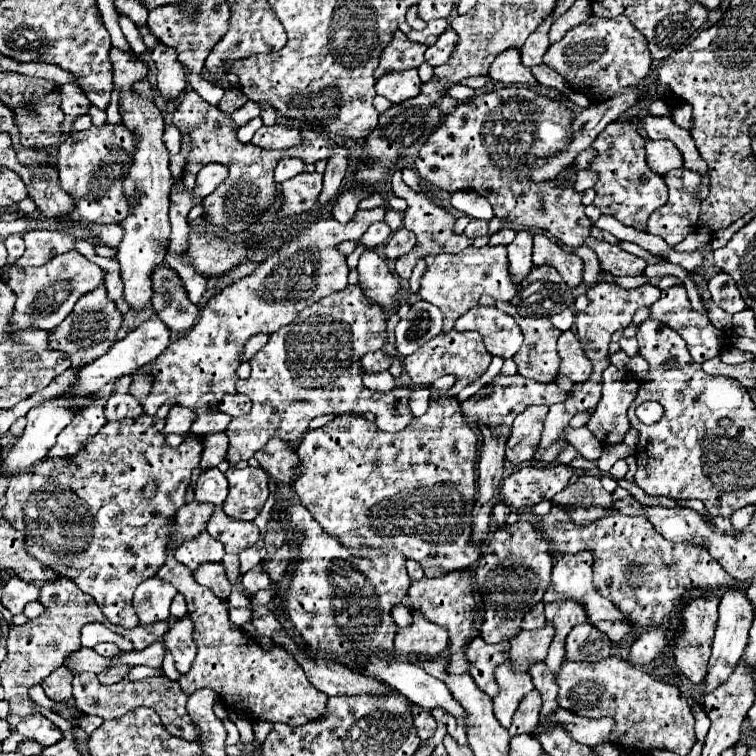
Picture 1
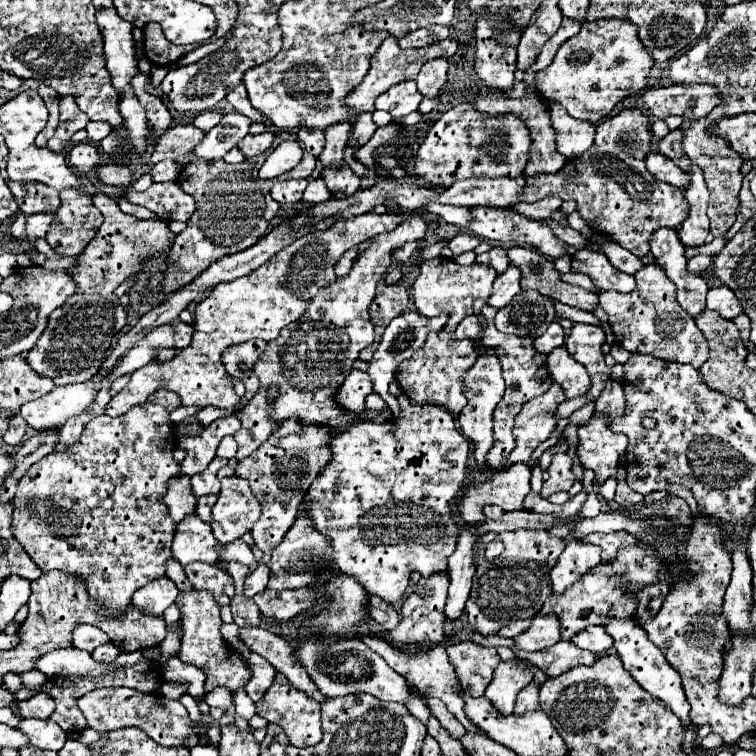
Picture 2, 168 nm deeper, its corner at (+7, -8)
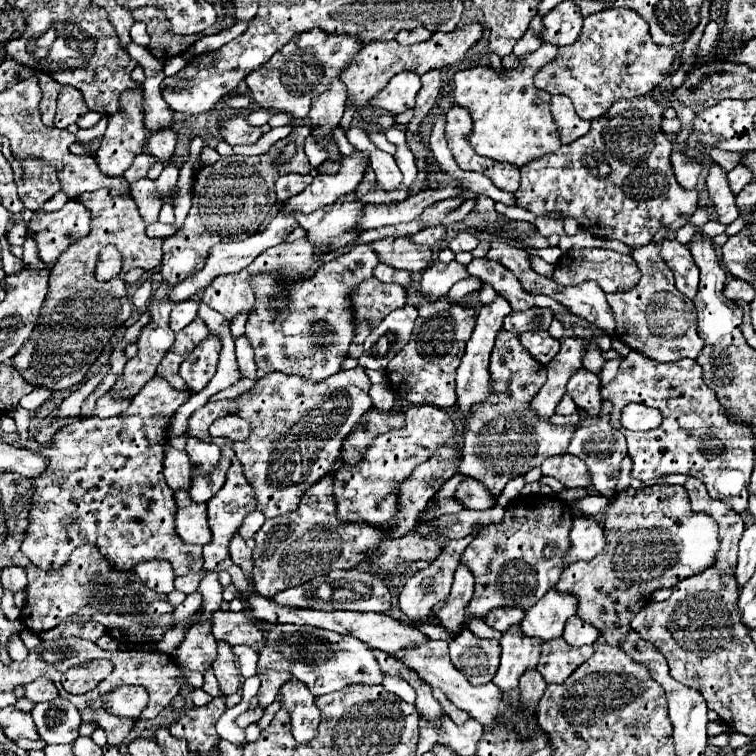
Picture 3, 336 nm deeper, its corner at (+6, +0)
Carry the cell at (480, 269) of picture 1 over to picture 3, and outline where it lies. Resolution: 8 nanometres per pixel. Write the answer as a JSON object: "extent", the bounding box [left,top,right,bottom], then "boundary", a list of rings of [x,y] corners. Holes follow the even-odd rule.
{"extent":[421,260,469,300],"boundary":[[[455,260],[449,264],[435,262],[421,276],[421,296],[427,300],[445,298],[447,292],[451,290],[451,286],[465,278],[469,278],[469,272],[463,264],[459,264]]]}

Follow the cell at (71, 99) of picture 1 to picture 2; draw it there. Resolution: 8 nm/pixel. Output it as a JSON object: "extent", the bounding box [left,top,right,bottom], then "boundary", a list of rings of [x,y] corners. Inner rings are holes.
{"extent":[48,96,90,152],"boundary":[[[64,96],[60,98],[60,124],[54,132],[54,136],[48,140],[48,148],[50,150],[58,150],[58,152],[66,152],[70,146],[70,136],[82,128],[86,128],[86,124],[90,122],[90,118],[78,110],[76,102],[72,96]]]}

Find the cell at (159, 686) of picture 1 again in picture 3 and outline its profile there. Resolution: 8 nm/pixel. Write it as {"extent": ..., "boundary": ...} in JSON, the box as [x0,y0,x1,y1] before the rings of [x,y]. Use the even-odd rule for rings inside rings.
{"extent":[101,686,149,720],"boundary":[[[119,686],[103,694],[101,700],[103,710],[107,710],[109,714],[137,720],[141,716],[141,710],[149,702],[149,694],[143,686]]]}

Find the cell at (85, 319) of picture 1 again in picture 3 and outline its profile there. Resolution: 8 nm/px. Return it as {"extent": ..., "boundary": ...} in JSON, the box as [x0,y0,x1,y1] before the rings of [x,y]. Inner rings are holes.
{"extent":[13,188,163,390],"boundary":[[[101,188],[81,194],[79,200],[93,214],[91,232],[81,238],[81,242],[69,246],[69,250],[65,250],[53,264],[49,294],[41,306],[37,326],[29,342],[25,342],[25,346],[21,346],[21,350],[13,356],[13,364],[17,364],[21,374],[25,374],[27,382],[33,382],[35,386],[49,386],[51,390],[77,386],[89,372],[91,364],[99,358],[105,344],[113,338],[115,330],[125,324],[133,312],[125,292],[123,272],[109,282],[99,282],[95,278],[95,266],[103,246],[113,244],[123,254],[121,270],[131,270],[135,266],[153,270],[161,264],[163,238],[149,238],[145,234],[147,224],[141,218],[133,198]]]}

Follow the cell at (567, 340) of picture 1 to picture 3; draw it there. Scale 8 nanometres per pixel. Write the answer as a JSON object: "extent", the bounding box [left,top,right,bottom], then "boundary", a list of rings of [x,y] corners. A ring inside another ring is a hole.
{"extent":[567,368,601,416],"boundary":[[[579,368],[573,372],[573,376],[567,382],[567,394],[573,398],[573,402],[587,410],[591,416],[599,414],[601,408],[601,384],[599,384],[599,376],[589,372],[587,368]]]}

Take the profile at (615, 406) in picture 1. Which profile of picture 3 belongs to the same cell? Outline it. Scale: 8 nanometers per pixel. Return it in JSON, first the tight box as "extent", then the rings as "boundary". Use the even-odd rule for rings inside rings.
{"extent":[567,418,627,498],"boundary":[[[607,418],[579,420],[567,452],[573,456],[579,456],[587,464],[591,478],[593,478],[593,488],[599,494],[603,494],[607,498],[611,498],[615,494],[615,478],[617,478],[615,474],[619,472],[619,464],[627,454],[627,442],[625,442],[623,434],[617,434],[617,430],[611,428]]]}

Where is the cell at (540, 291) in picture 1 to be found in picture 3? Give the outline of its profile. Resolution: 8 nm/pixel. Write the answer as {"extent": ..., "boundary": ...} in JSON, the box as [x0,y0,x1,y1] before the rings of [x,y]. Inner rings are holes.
{"extent":[503,306,553,332],"boundary":[[[531,306],[523,312],[511,312],[505,318],[503,328],[509,332],[537,332],[537,330],[547,330],[549,324],[553,320],[553,312],[549,308],[539,308],[539,306]]]}

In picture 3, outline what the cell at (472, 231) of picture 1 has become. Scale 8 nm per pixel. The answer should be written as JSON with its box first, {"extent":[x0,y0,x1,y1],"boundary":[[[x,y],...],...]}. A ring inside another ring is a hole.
{"extent":[449,232,479,252],"boundary":[[[459,232],[451,242],[449,242],[449,248],[453,252],[461,252],[461,250],[473,250],[475,246],[479,244],[479,240],[471,234],[471,232]]]}

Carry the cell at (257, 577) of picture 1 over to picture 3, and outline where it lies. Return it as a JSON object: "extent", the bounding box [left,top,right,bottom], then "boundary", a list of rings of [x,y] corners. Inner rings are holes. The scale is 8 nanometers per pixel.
{"extent":[187,366,373,518],"boundary":[[[357,366],[353,370],[341,370],[333,374],[333,378],[327,378],[325,382],[305,382],[305,378],[301,376],[287,376],[281,372],[271,372],[259,378],[255,388],[245,392],[243,396],[235,400],[207,402],[203,408],[195,410],[187,420],[187,434],[203,442],[209,442],[211,418],[227,416],[233,410],[237,410],[239,416],[249,418],[249,422],[253,422],[253,434],[245,442],[235,442],[233,450],[243,466],[245,478],[251,482],[257,494],[257,510],[263,512],[265,518],[283,516],[297,510],[303,492],[335,468],[335,462],[341,456],[341,446],[343,446],[345,436],[353,430],[353,426],[361,420],[361,416],[373,408],[373,402],[367,394],[369,388],[371,388],[371,382],[363,366]]]}

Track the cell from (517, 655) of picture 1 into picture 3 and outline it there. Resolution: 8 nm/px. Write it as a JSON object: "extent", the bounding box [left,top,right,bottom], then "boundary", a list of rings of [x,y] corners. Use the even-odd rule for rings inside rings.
{"extent":[521,590,577,640],"boundary":[[[549,590],[537,606],[531,606],[525,612],[525,618],[521,622],[521,632],[525,636],[551,640],[559,638],[563,634],[565,622],[575,614],[577,600],[573,596],[557,594],[557,590]]]}

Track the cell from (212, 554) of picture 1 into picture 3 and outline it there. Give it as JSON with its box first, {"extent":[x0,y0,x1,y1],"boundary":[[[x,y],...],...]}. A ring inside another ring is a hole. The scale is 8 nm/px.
{"extent":[175,490,211,546],"boundary":[[[187,490],[175,494],[177,502],[177,518],[175,518],[175,532],[185,544],[199,544],[205,546],[211,542],[211,530],[207,522],[205,504],[197,504],[189,498]]]}

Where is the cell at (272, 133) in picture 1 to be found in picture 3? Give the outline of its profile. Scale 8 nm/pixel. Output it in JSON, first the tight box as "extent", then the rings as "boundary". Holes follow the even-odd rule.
{"extent":[221,116,261,144],"boundary":[[[233,116],[223,122],[221,138],[227,144],[255,144],[261,138],[261,130],[257,126],[249,126],[243,116]]]}

